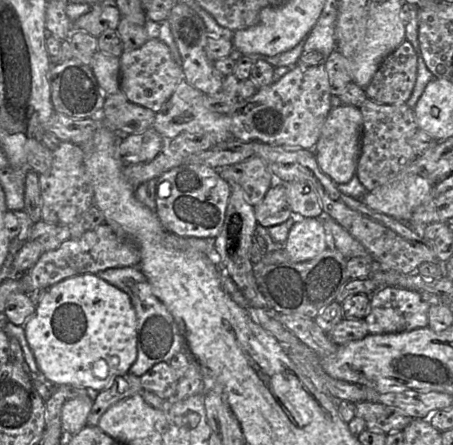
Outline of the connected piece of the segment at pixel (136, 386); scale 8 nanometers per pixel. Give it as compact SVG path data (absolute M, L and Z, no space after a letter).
M131 373L117 377L110 387L98 392L87 417L86 426L98 426L101 416L117 402L142 391L139 376Z

